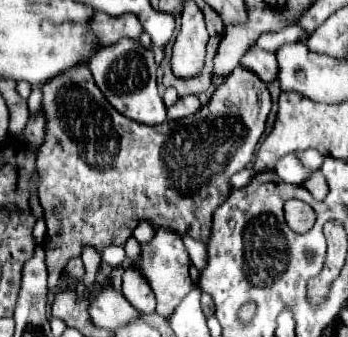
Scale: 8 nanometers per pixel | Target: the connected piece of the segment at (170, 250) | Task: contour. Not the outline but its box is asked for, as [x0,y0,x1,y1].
[133,229,197,319]

